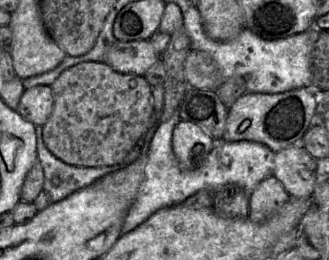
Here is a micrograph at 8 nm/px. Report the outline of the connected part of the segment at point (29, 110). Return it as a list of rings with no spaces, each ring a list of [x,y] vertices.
[[[38,85],[24,90],[16,111],[34,125],[43,126],[50,118],[53,108],[51,86]]]

